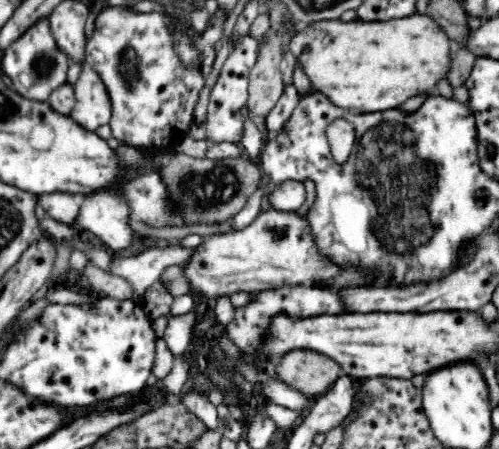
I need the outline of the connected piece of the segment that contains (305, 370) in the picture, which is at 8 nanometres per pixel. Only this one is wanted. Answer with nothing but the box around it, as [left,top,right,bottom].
[276,349,344,399]

